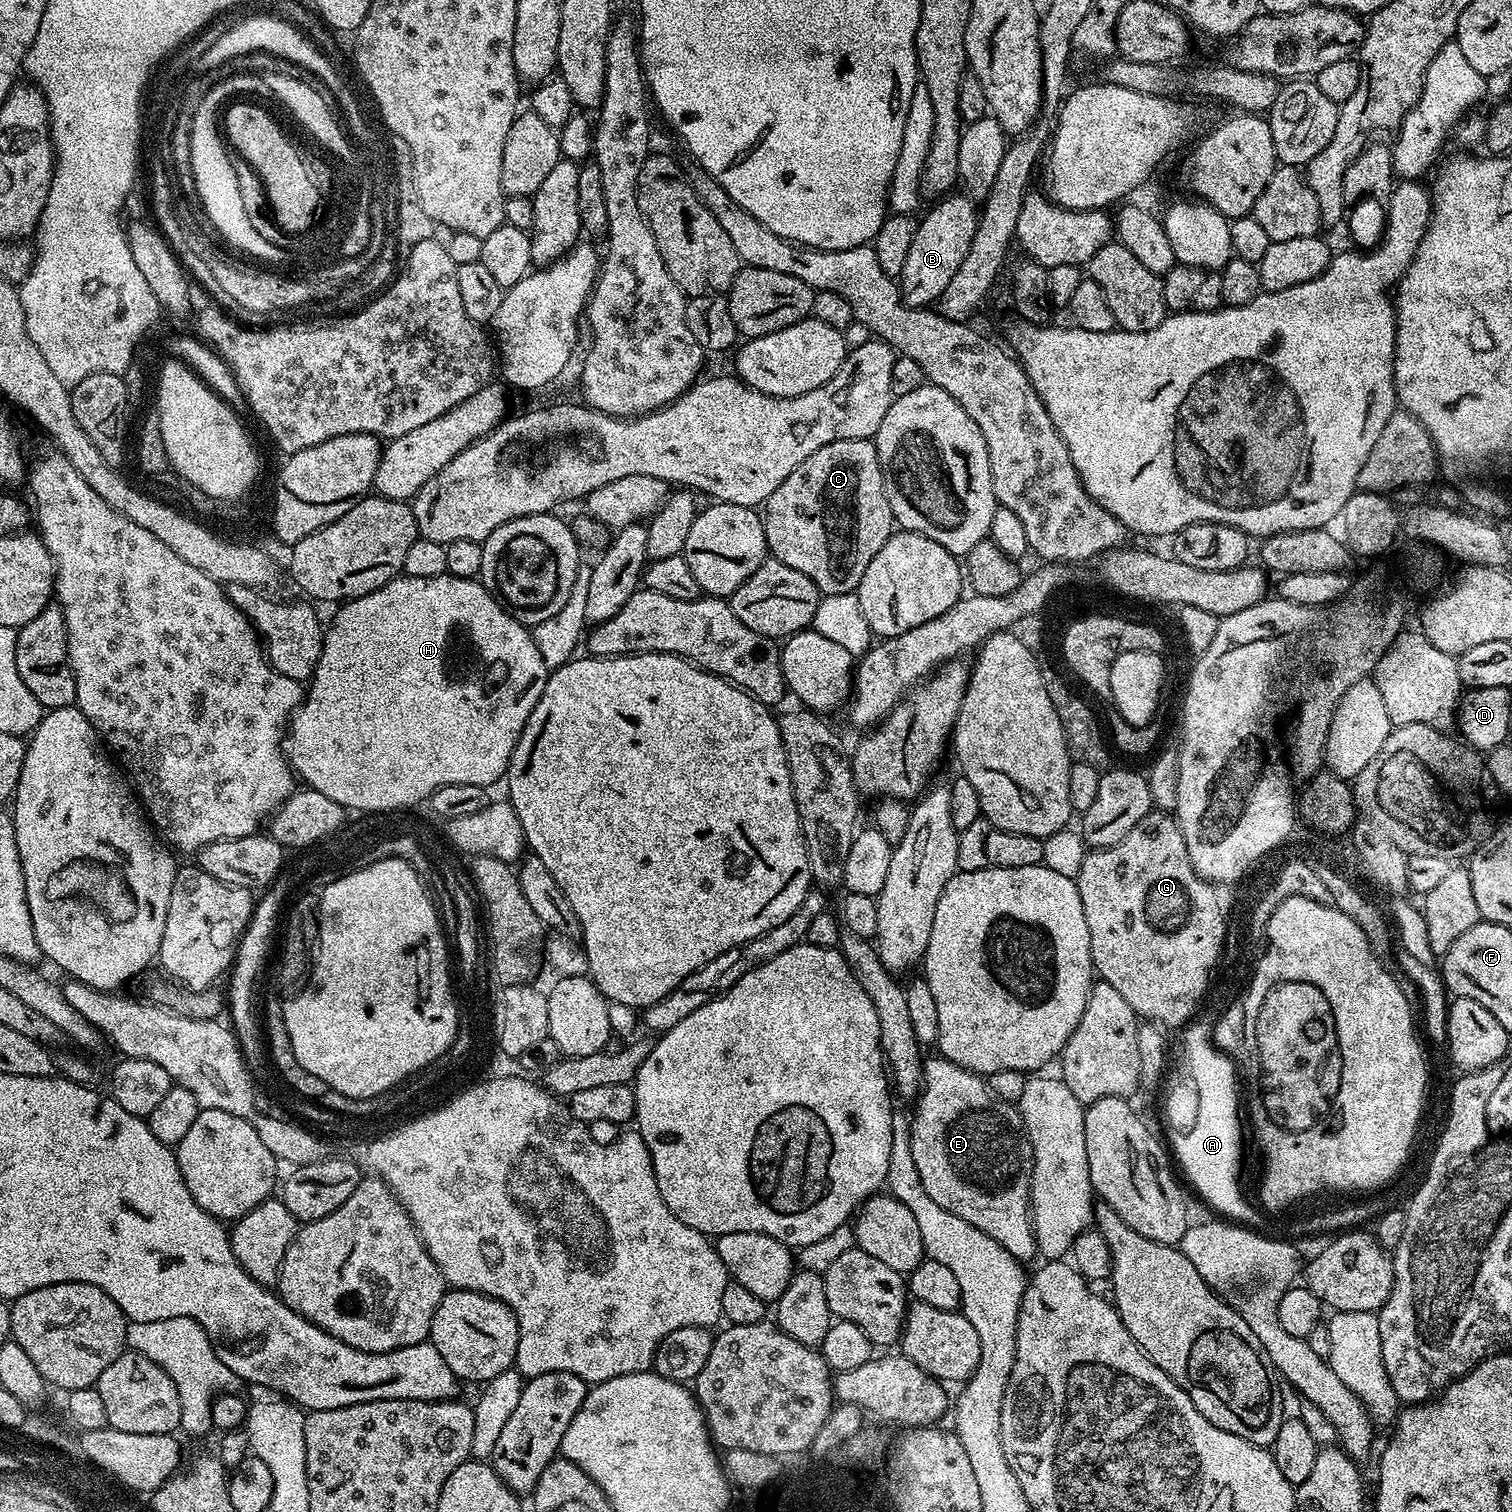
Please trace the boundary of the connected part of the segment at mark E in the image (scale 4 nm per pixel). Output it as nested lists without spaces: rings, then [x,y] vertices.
[[[933,1054],[924,1060],[924,1078],[920,1081],[920,1091],[915,1097],[916,1113],[910,1116],[910,1131],[908,1133],[908,1145],[914,1158],[914,1166],[920,1175],[920,1184],[924,1188],[925,1194],[934,1198],[942,1210],[950,1214],[958,1214],[965,1222],[970,1222],[970,1226],[978,1226],[982,1234],[990,1234],[994,1242],[1001,1244],[1015,1260],[1028,1262],[1031,1256],[1037,1255],[1036,1232],[1032,1229],[1032,1144],[1028,1141],[1028,1131],[1024,1128],[1024,1123],[1020,1117],[1020,1109],[1015,1104],[1008,1104],[1001,1097],[990,1094],[988,1082],[985,1077],[966,1070],[954,1062],[944,1059],[939,1054]]]

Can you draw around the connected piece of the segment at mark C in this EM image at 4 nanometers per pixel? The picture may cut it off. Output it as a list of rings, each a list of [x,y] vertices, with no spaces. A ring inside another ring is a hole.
[[[839,440],[814,450],[814,454],[802,461],[790,478],[764,501],[762,519],[768,550],[775,559],[786,566],[794,566],[794,570],[802,570],[825,597],[855,592],[862,582],[862,574],[866,574],[866,566],[874,562],[874,554],[886,546],[894,531],[875,443],[872,440]]]

